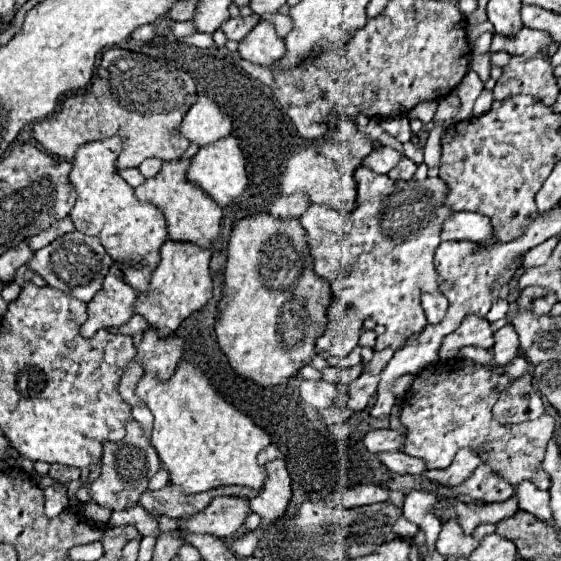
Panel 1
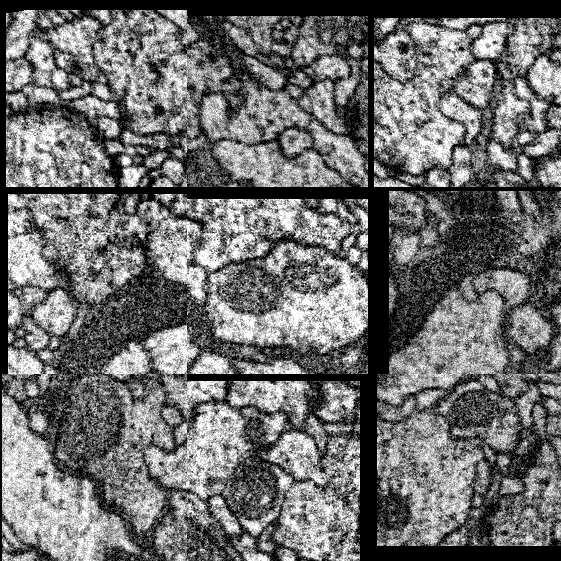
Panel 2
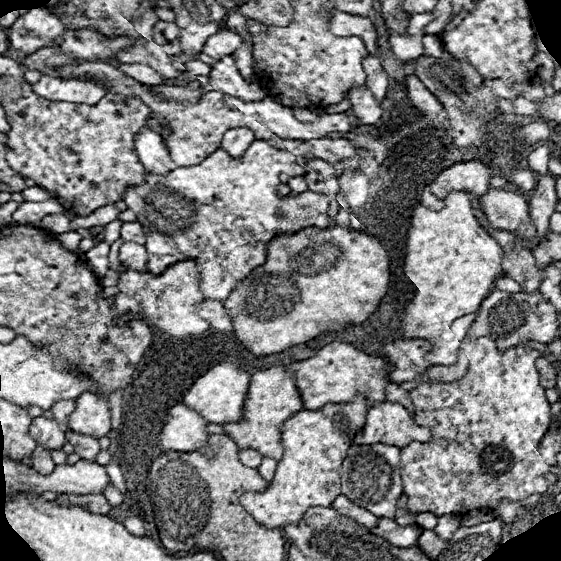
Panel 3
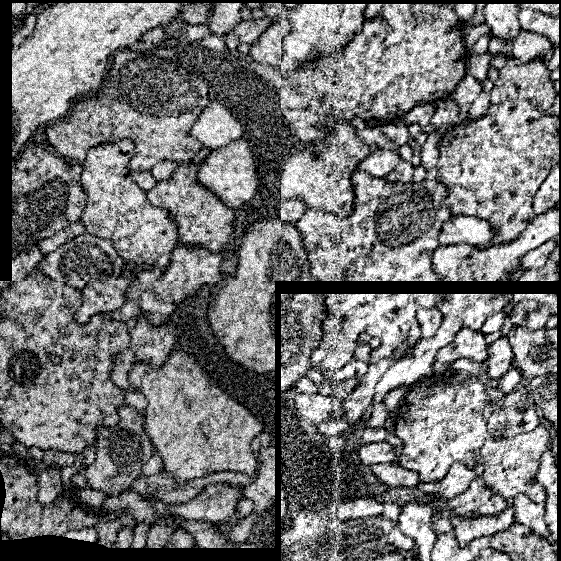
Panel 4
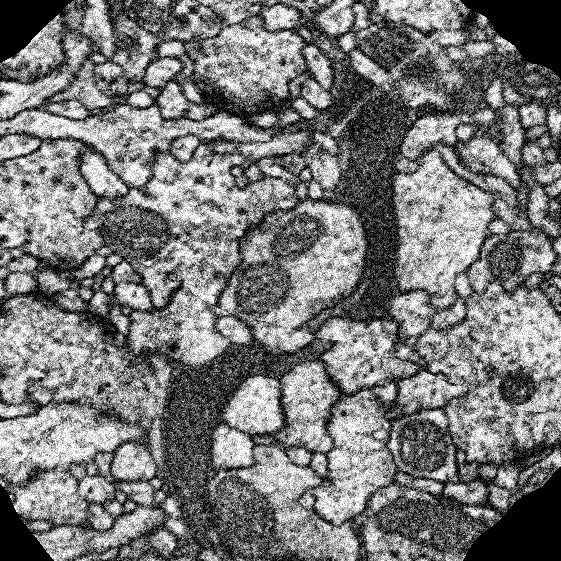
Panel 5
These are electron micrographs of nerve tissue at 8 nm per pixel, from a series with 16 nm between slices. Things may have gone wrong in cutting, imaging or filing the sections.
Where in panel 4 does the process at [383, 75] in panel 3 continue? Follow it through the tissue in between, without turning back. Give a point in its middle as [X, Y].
[393, 475]

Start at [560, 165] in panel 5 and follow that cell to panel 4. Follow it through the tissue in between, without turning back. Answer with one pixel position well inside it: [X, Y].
[158, 537]

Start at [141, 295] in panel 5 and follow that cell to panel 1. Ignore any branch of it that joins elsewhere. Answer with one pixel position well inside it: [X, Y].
[382, 161]

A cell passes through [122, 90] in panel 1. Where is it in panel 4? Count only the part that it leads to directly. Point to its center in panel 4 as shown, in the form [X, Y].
[155, 102]

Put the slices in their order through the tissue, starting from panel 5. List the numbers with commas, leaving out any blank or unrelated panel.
5, 4, 1, 3, 2

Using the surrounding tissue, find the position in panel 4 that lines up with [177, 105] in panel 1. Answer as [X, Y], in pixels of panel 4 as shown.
[189, 108]

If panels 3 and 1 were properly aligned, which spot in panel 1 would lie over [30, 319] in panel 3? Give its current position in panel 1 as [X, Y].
[376, 39]

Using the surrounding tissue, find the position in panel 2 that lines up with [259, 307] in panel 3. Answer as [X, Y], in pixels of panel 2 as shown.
[239, 295]

